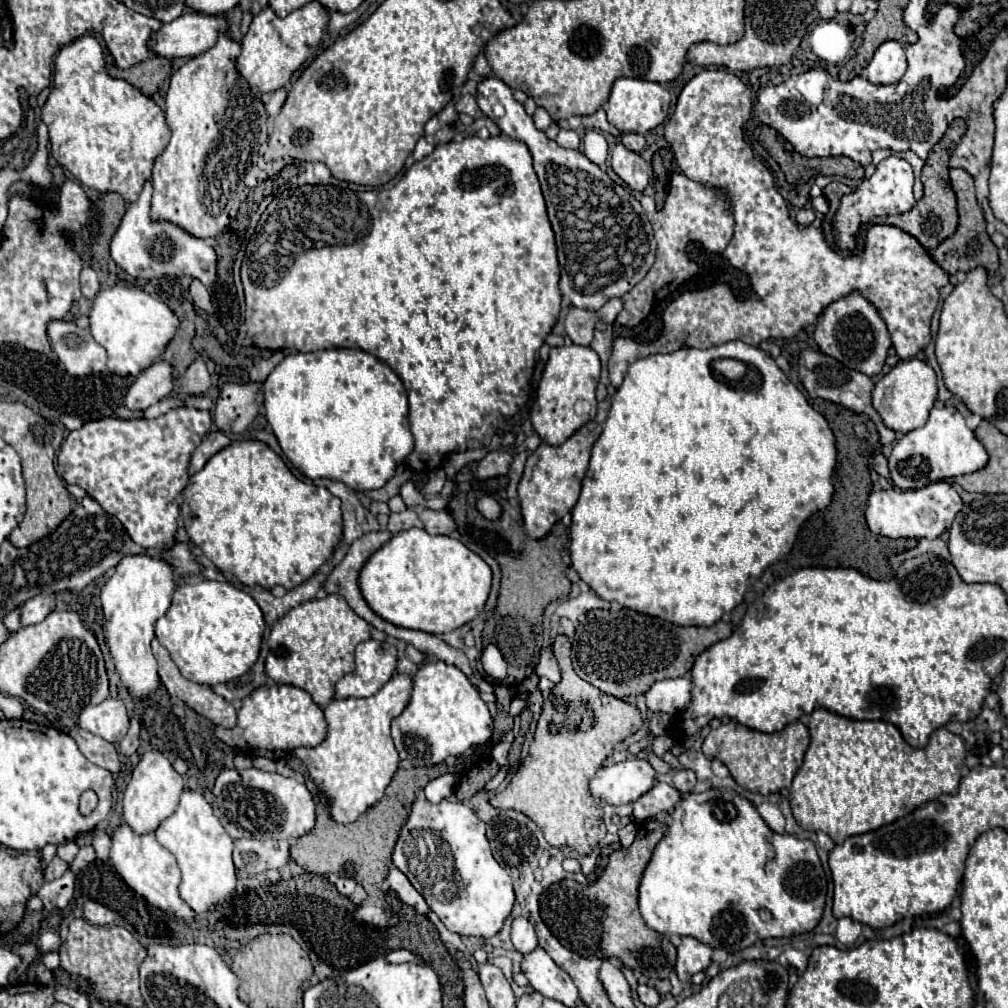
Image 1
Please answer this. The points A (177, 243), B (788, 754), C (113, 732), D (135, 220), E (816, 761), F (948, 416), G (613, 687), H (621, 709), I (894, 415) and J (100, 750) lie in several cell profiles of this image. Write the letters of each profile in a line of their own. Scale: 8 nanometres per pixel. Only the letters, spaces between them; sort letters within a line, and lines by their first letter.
A D
B
C
E
F
G
H
I
J

